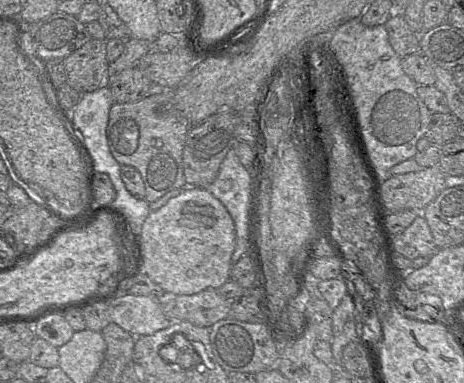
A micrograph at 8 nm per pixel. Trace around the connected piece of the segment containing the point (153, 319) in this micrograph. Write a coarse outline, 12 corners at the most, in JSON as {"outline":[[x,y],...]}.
{"outline":[[123,293],[111,322],[135,337],[173,322],[156,297]]}

